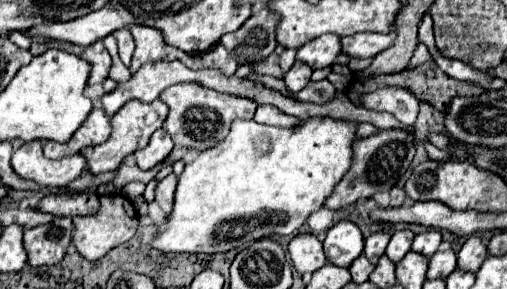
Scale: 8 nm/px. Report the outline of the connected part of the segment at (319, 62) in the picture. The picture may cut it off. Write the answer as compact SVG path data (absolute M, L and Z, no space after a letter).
M324 34L318 36L316 40L310 40L302 48L298 48L296 60L308 64L312 70L316 68L326 68L332 66L334 58L340 54L340 36L334 34Z

